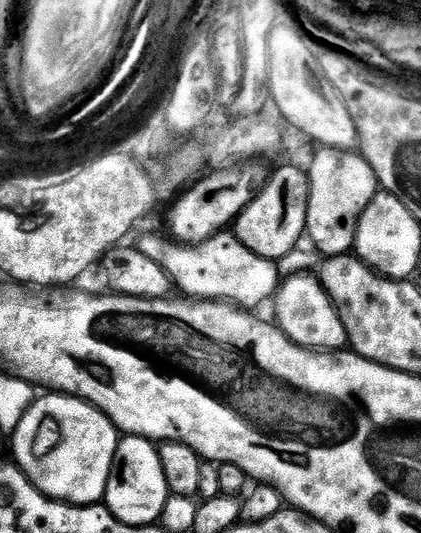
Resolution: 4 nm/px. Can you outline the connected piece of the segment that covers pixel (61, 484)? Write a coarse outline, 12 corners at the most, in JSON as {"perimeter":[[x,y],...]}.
{"perimeter":[[41,395],[11,437],[44,495],[103,501],[121,439],[87,400]]}

